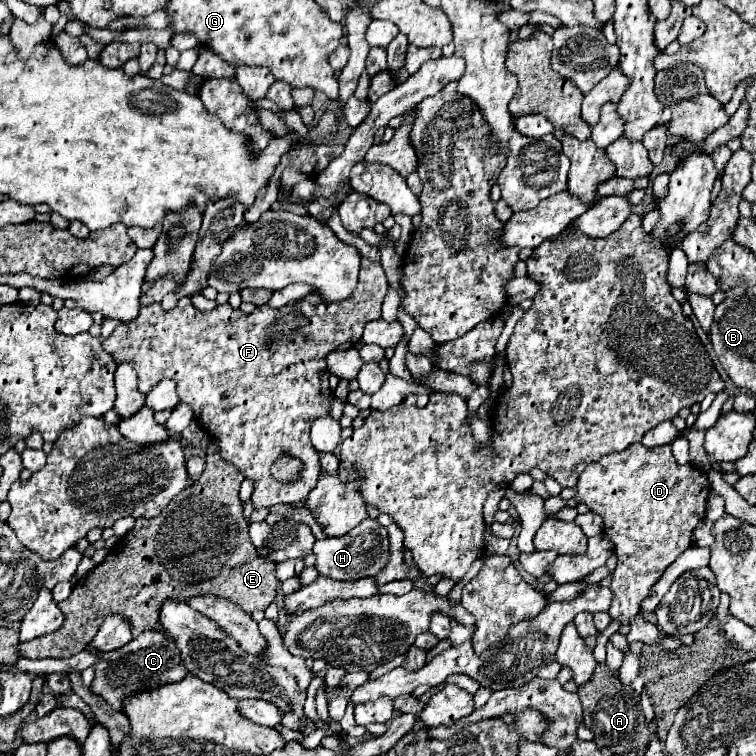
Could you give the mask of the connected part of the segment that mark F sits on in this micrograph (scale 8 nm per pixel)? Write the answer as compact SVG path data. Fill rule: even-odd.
M362 258L358 288L348 300L344 300L344 304L324 304L324 300L320 300L320 304L312 304L312 294L308 294L304 300L282 308L260 306L252 314L244 314L242 310L234 310L230 304L216 306L210 312L200 312L190 304L188 298L180 298L176 308L172 308L170 312L164 312L160 304L140 308L136 320L120 324L112 332L112 336L104 340L104 350L110 352L118 364L132 362L136 366L138 390L142 394L148 394L152 386L156 386L164 378L176 382L180 402L192 406L196 420L220 446L222 458L238 466L244 476L254 482L254 508L268 508L280 502L300 502L316 486L316 480L320 476L320 458L310 442L310 426L316 418L330 414L334 400L334 394L322 396L320 386L320 376L326 368L326 356L332 350L346 350L358 344L364 324L380 318L386 290L388 282L380 262ZM284 454L298 458L304 464L306 482L284 484L272 478L270 468Z

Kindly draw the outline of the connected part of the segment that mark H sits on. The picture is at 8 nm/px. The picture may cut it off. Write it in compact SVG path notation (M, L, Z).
M366 518L364 524L358 524L352 532L348 532L348 536L316 540L312 552L316 556L316 570L320 576L332 580L360 580L376 576L388 562L388 532L376 520Z

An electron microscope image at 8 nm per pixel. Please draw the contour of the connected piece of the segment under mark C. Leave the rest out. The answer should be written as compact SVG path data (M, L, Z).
M142 632L138 638L130 640L120 650L114 650L110 654L102 654L104 660L96 664L96 678L92 682L92 690L100 694L112 708L122 710L122 698L128 696L134 690L142 688L158 688L170 682L182 680L188 670L182 664L180 650L176 648L174 640L168 640L160 632Z

